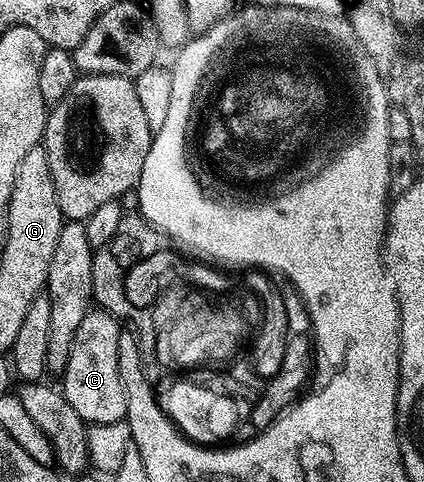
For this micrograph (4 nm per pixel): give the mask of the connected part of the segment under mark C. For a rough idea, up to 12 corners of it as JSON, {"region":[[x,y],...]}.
{"region":[[90,310],[62,373],[84,423],[126,417],[121,321]]}

